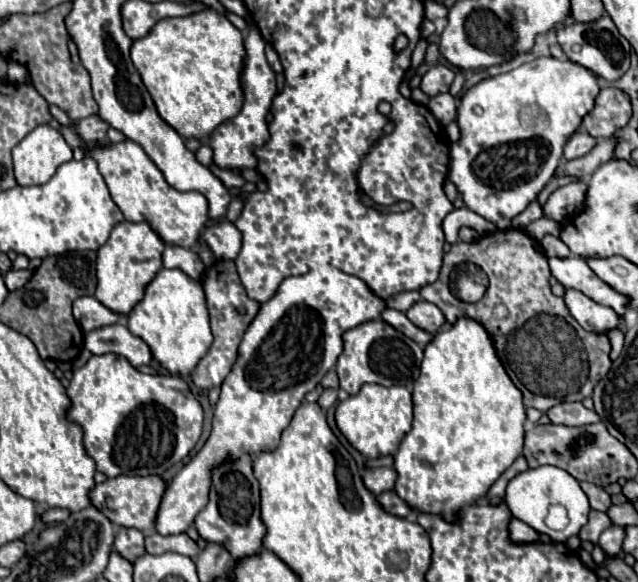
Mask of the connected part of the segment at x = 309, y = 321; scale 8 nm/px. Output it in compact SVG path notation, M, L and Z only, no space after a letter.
M319 267L305 275L287 277L279 285L277 293L261 305L259 313L247 327L239 343L237 361L221 385L221 397L215 405L211 435L201 447L201 451L169 483L157 515L157 533L177 535L177 533L185 533L187 527L193 525L193 519L209 501L211 477L215 467L219 467L227 459L239 459L241 455L259 455L263 451L267 453L275 451L279 445L281 433L287 429L293 413L301 405L301 399L315 389L315 385L323 379L323 375L331 367L335 367L337 357L341 355L341 349L343 349L341 335L365 321L379 319L385 309L387 309L385 301L377 297L365 285L365 281L361 281L359 277L347 275L335 267Z

